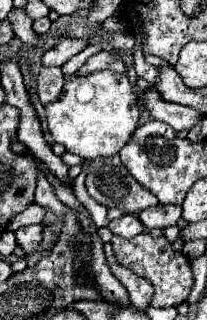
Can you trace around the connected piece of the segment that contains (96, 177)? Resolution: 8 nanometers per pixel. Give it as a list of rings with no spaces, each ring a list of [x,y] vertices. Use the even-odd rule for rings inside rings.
[[[118,155],[90,161],[86,171],[86,191],[106,209],[118,207],[136,215],[148,207],[158,205],[158,199],[150,191],[142,189],[142,185],[138,185]]]

